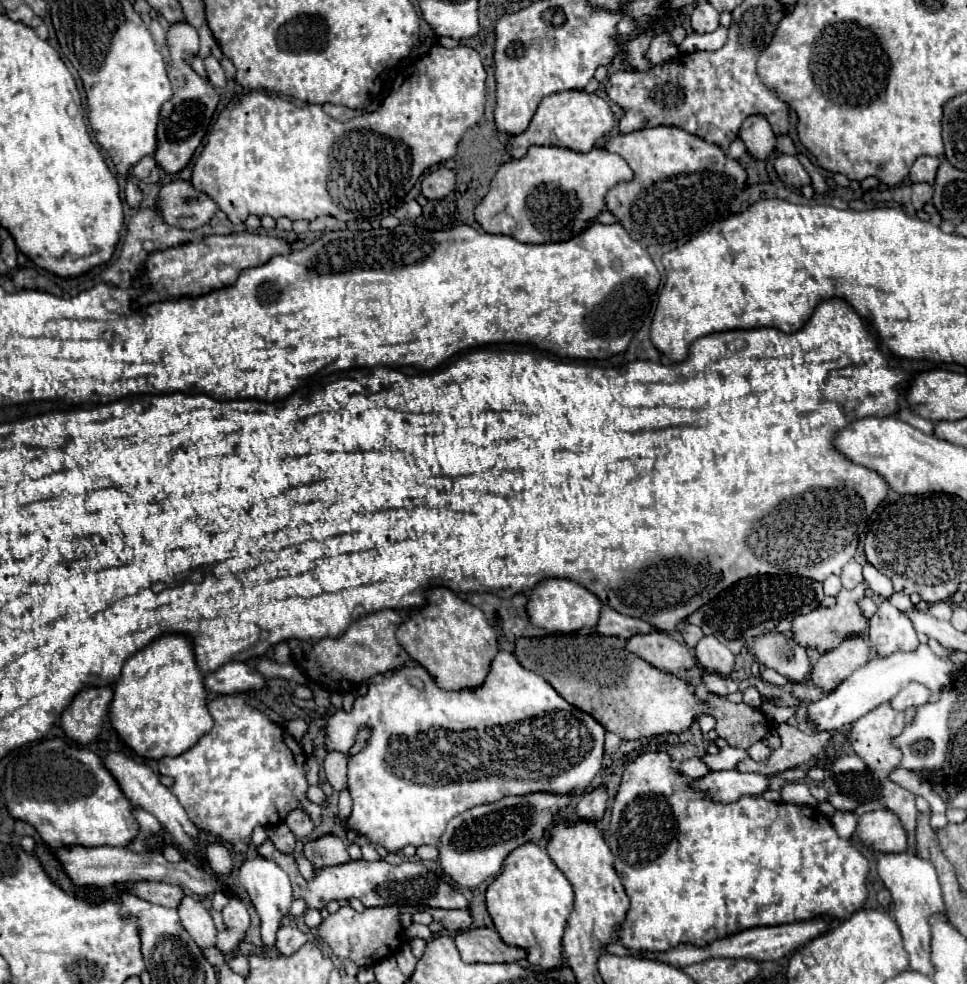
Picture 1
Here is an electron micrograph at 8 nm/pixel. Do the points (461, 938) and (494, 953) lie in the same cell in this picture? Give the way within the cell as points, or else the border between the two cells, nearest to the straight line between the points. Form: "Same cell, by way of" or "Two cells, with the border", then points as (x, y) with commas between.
Same cell, by way of (488, 945)

